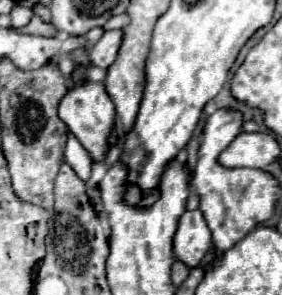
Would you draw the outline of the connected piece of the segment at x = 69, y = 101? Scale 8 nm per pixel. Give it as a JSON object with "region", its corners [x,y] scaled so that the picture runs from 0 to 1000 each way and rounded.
{"region":[[[298,281],[277,302],[248,302],[227,336],[213,342],[206,363],[206,390],[213,403],[241,424],[241,437],[270,458],[270,471],[291,485],[291,498],[312,512],[319,539],[333,553],[369,553],[376,525],[383,525],[383,498],[390,498],[390,464],[404,451],[404,349],[383,329],[376,302],[362,281]]]}

